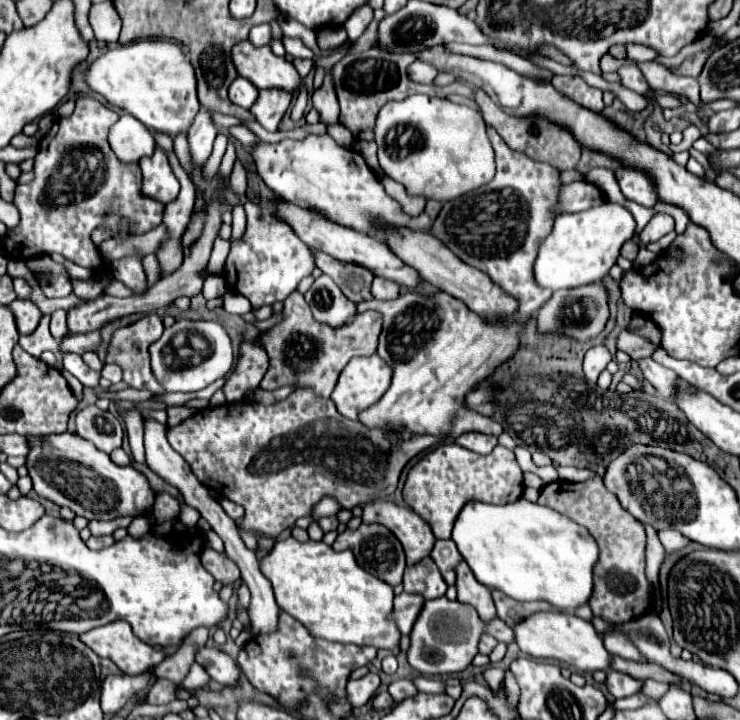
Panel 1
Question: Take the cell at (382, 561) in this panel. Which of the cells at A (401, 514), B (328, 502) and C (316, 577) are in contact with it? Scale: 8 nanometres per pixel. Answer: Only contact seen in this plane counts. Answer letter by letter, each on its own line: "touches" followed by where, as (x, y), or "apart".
A: touches (393, 534)
B: apart
C: touches (361, 566)

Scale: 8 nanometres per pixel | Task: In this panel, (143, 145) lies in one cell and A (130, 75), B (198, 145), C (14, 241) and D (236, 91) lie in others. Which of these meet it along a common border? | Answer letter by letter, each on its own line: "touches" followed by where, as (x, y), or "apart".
A: touches (138, 121)
B: apart
C: touches (112, 150)
D: apart

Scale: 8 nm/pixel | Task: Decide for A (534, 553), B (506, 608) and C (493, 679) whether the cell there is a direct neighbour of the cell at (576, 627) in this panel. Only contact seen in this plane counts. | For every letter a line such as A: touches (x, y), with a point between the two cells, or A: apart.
A: touches (564, 610)
B: touches (531, 614)
C: apart

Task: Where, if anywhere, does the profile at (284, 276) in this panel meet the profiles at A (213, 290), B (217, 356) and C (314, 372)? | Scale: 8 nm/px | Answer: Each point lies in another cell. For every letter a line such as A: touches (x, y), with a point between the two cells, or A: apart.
A: touches (226, 281)
B: apart
C: touches (288, 294)

